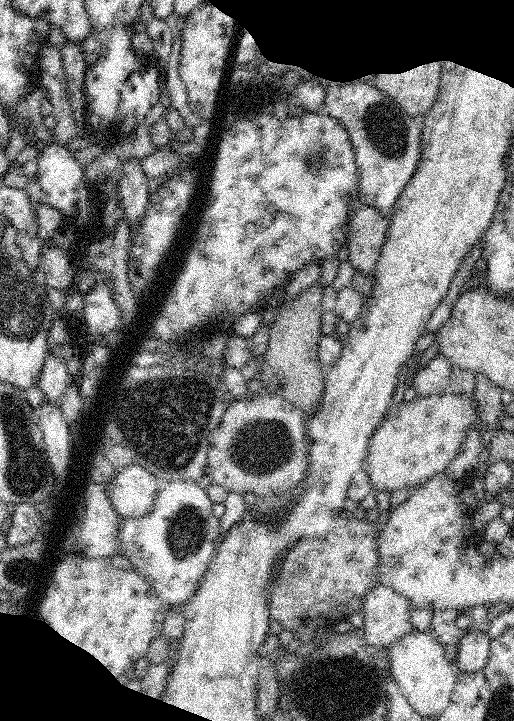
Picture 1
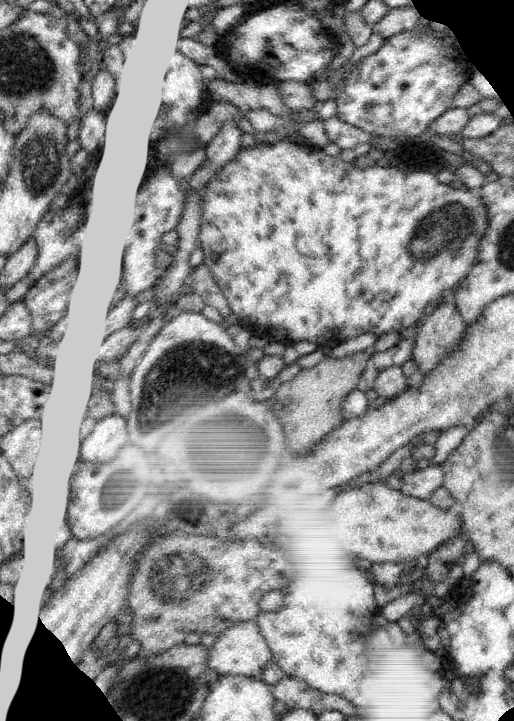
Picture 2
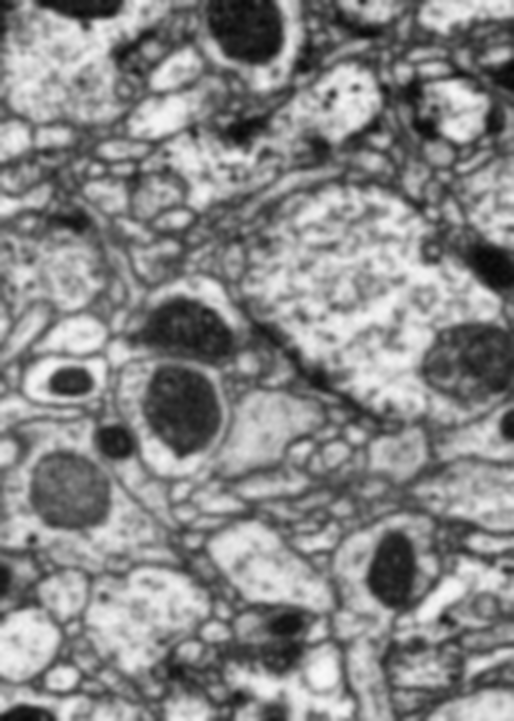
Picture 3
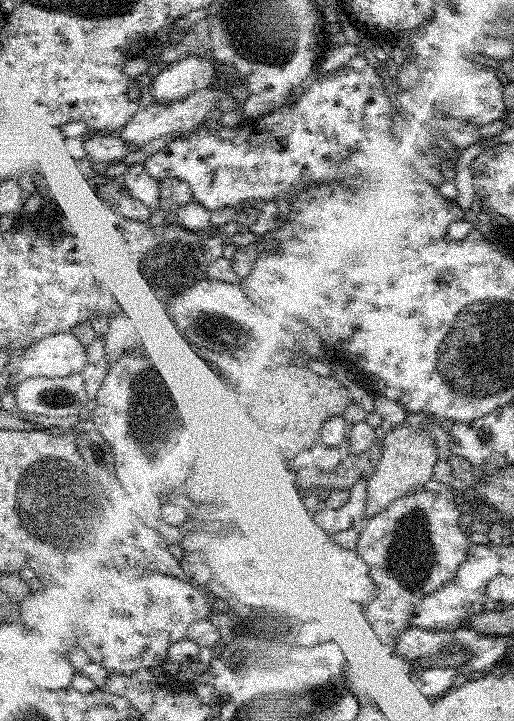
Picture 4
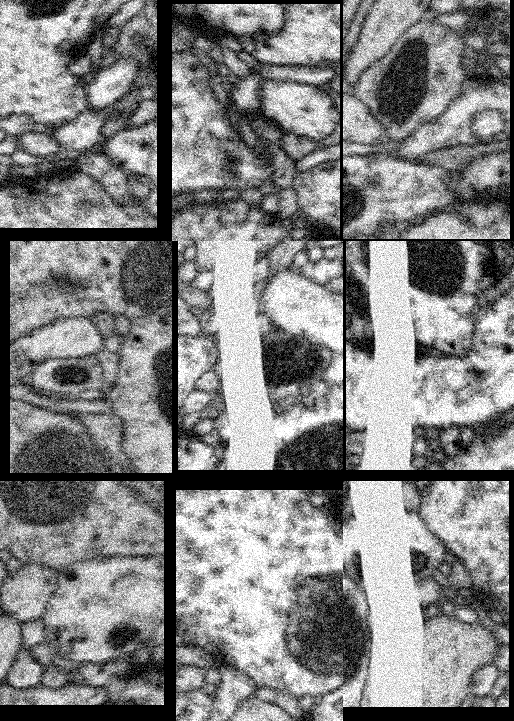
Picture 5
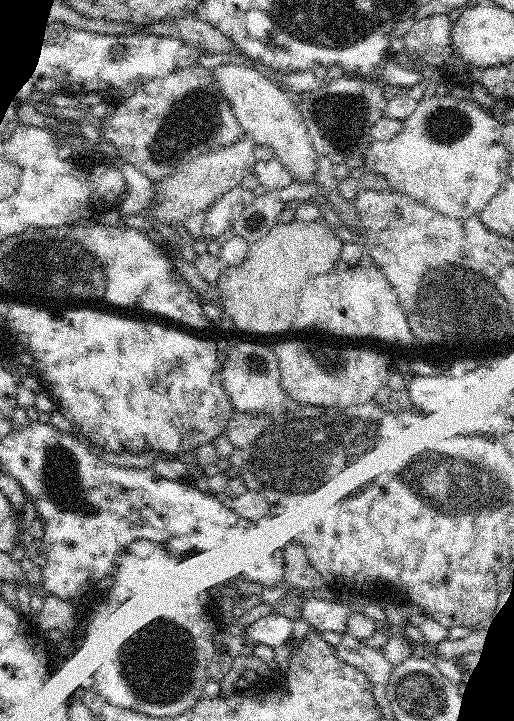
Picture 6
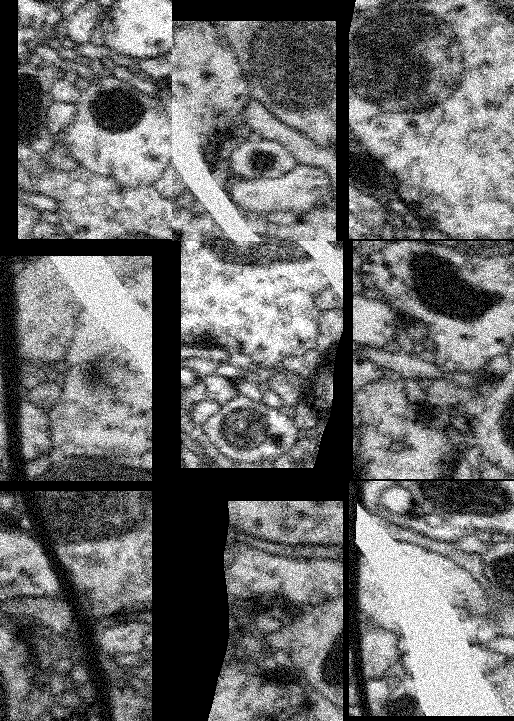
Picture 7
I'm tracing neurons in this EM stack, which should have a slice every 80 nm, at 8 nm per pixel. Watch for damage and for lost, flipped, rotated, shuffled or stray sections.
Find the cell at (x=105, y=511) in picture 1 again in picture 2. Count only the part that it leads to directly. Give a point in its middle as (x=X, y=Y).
(x=22, y=447)

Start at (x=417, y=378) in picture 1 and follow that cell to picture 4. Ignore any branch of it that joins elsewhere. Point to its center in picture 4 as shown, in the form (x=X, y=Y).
(x=352, y=516)

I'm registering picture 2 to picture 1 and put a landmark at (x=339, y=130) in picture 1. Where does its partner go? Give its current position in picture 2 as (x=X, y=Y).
(x=474, y=219)

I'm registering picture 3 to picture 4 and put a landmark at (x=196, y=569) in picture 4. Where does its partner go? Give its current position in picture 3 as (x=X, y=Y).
(x=209, y=565)

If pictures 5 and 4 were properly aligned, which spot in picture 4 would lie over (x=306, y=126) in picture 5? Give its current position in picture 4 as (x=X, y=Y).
(x=472, y=107)

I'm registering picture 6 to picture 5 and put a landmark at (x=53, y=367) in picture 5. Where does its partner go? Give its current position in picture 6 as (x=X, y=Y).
(x=455, y=373)

